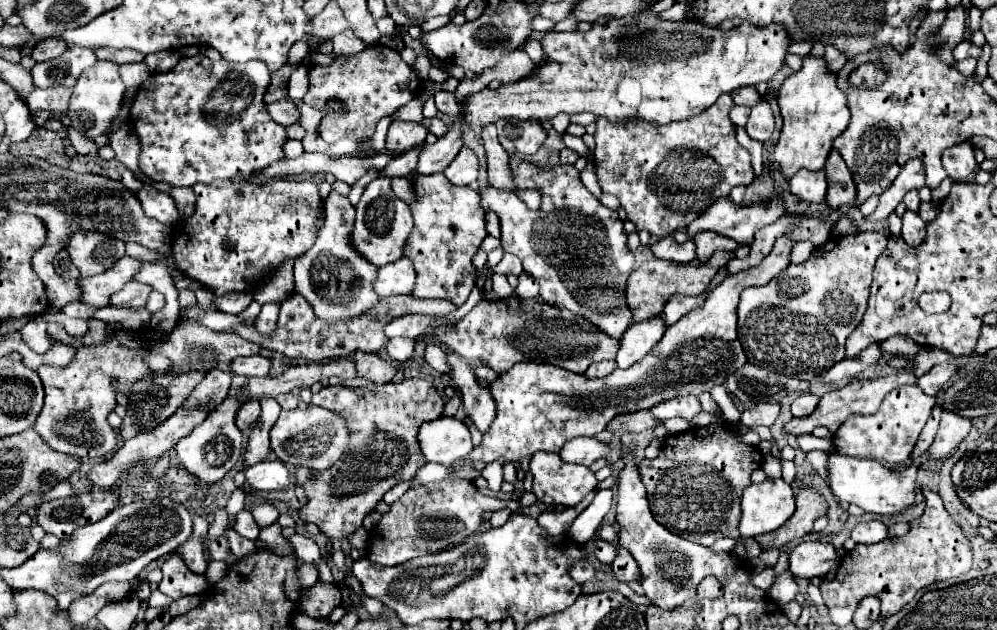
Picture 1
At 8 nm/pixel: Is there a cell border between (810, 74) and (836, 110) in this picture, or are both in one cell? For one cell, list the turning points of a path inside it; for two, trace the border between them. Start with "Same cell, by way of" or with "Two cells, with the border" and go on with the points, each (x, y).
Same cell, by way of (821, 90)

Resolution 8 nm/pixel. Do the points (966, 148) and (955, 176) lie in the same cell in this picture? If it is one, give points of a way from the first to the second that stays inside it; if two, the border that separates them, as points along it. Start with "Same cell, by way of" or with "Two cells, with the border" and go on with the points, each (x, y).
Same cell, by way of (957, 176)

